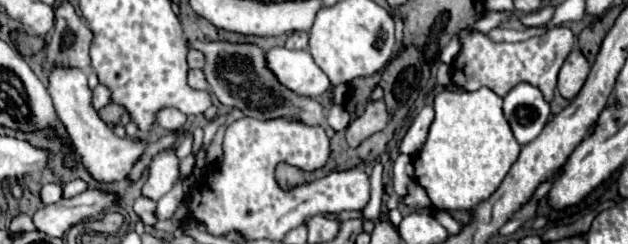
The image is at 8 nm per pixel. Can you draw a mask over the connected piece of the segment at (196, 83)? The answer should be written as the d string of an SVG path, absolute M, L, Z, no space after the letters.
M190 70L190 72L188 72L188 84L190 84L194 90L208 90L208 82L206 82L202 70Z

